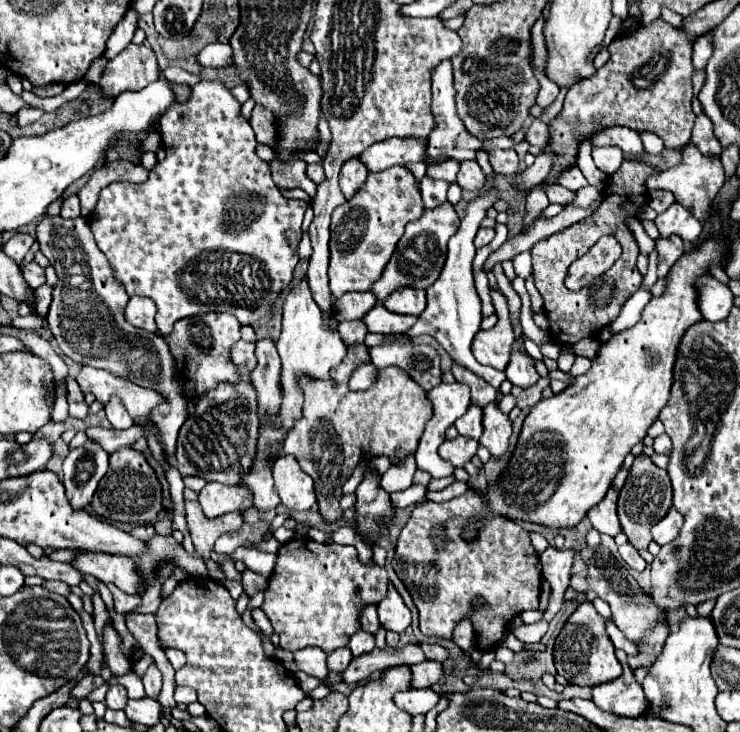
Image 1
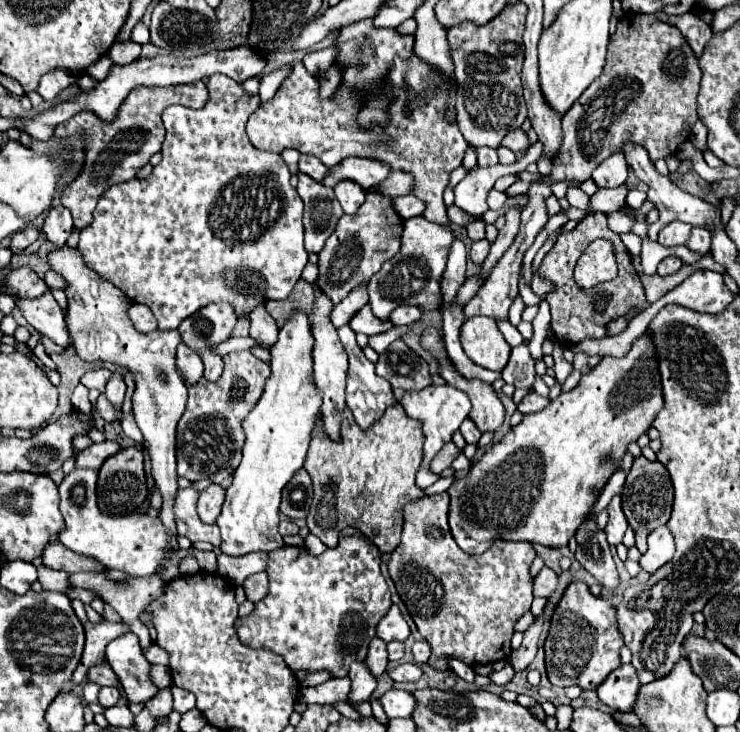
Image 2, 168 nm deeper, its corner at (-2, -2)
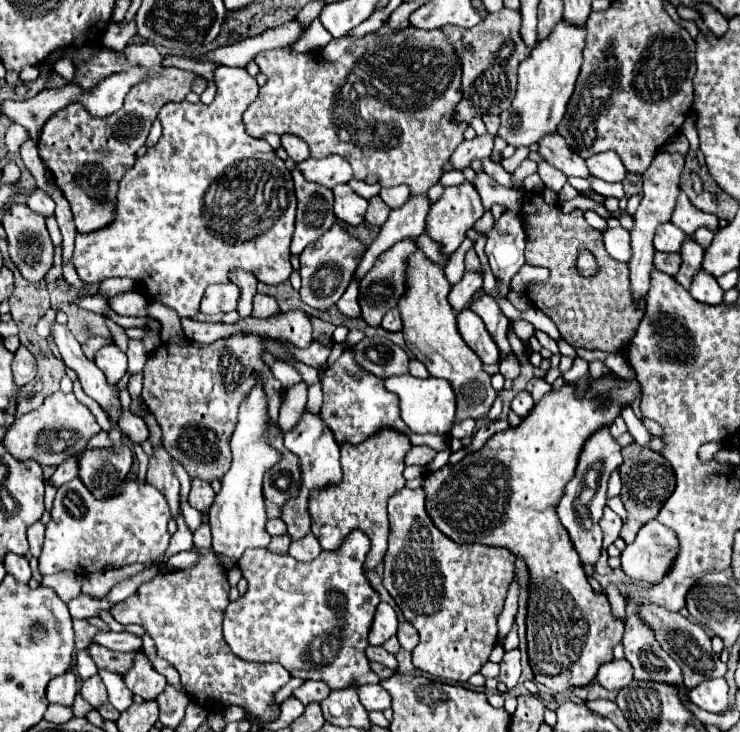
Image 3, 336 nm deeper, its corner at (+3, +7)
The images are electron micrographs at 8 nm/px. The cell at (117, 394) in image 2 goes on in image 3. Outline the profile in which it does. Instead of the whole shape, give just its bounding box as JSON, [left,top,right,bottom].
[95,344,127,384]

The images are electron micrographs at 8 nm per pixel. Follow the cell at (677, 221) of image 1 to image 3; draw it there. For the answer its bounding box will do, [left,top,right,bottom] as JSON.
[653,222,685,252]

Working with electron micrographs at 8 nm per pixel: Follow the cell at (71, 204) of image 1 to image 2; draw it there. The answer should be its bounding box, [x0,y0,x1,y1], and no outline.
[42,205,74,247]

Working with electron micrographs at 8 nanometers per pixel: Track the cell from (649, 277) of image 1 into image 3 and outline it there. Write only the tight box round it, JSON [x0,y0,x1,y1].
[671,192,719,234]

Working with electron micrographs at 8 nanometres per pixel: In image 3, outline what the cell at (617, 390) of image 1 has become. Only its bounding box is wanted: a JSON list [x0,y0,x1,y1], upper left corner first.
[423,376,639,694]

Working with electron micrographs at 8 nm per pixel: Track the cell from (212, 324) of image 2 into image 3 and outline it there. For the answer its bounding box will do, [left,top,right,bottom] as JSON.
[201,284,239,314]

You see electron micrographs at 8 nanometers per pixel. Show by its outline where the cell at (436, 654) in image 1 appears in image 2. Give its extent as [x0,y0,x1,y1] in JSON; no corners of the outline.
[412,641,430,663]

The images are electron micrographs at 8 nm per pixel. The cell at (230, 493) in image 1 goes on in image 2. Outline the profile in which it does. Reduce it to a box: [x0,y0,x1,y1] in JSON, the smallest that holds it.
[198,483,226,523]

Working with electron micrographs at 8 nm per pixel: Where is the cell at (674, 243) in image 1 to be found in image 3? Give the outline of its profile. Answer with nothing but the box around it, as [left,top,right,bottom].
[655,252,681,276]

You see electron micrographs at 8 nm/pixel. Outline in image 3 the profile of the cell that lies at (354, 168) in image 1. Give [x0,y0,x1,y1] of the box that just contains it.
[333,184,367,226]

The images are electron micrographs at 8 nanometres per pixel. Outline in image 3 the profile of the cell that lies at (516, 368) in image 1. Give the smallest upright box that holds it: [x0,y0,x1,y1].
[499,356,519,380]

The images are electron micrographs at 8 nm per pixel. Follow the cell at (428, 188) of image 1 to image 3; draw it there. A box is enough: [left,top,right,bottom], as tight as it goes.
[451,134,495,170]

